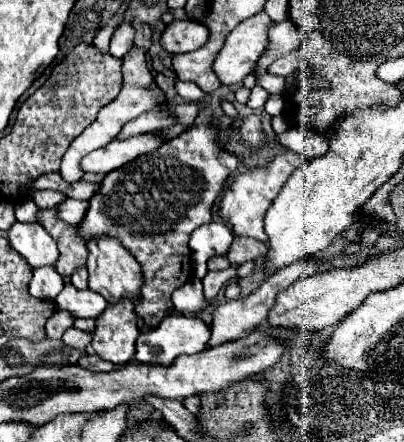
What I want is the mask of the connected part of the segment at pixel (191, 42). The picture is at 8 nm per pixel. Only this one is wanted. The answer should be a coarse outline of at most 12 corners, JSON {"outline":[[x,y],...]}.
{"outline":[[173,20],[161,36],[171,54],[193,52],[209,40],[195,20]]}

